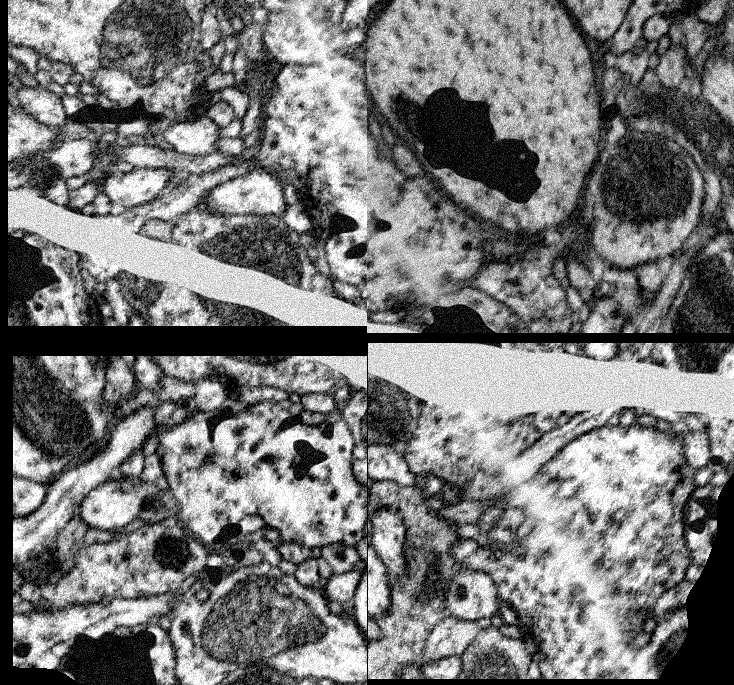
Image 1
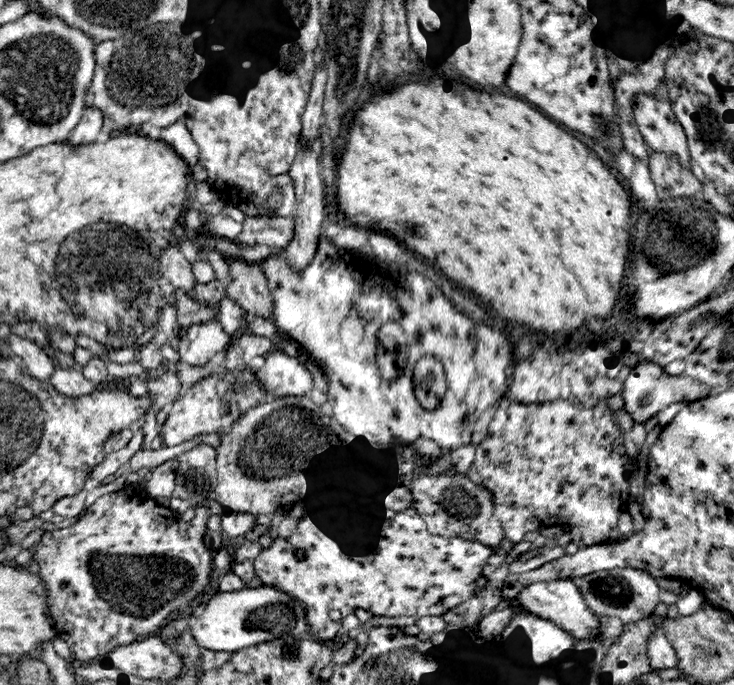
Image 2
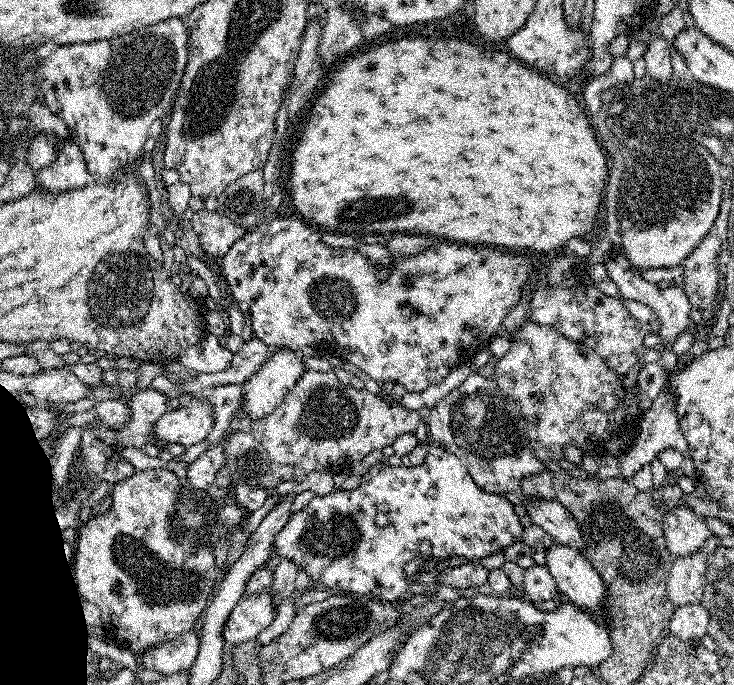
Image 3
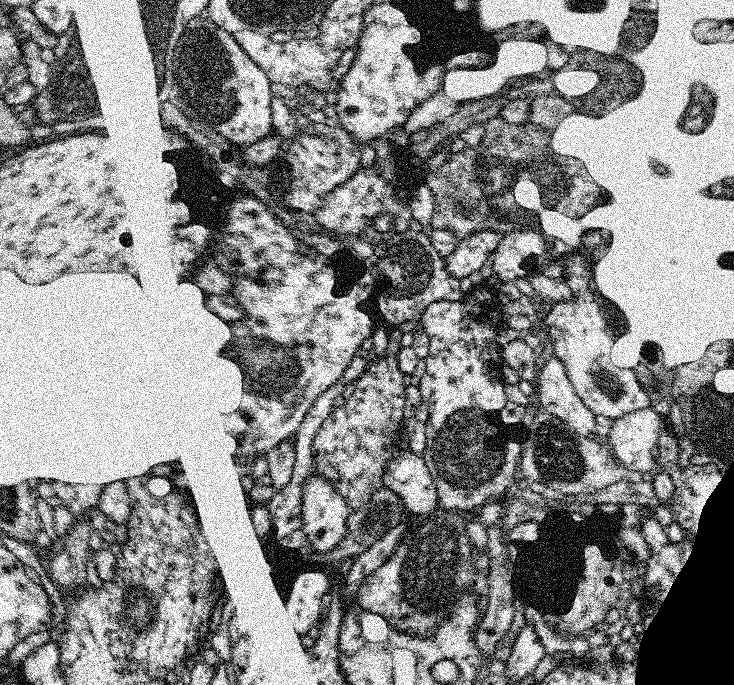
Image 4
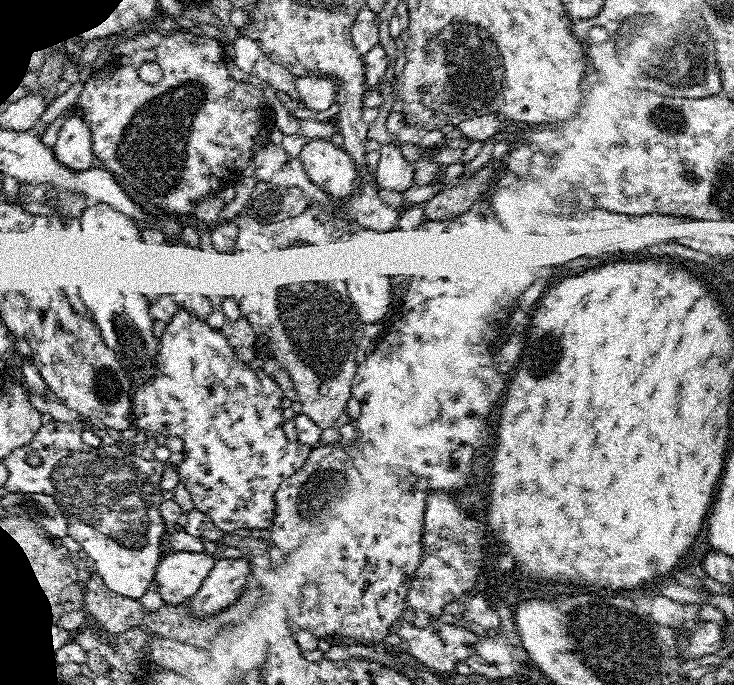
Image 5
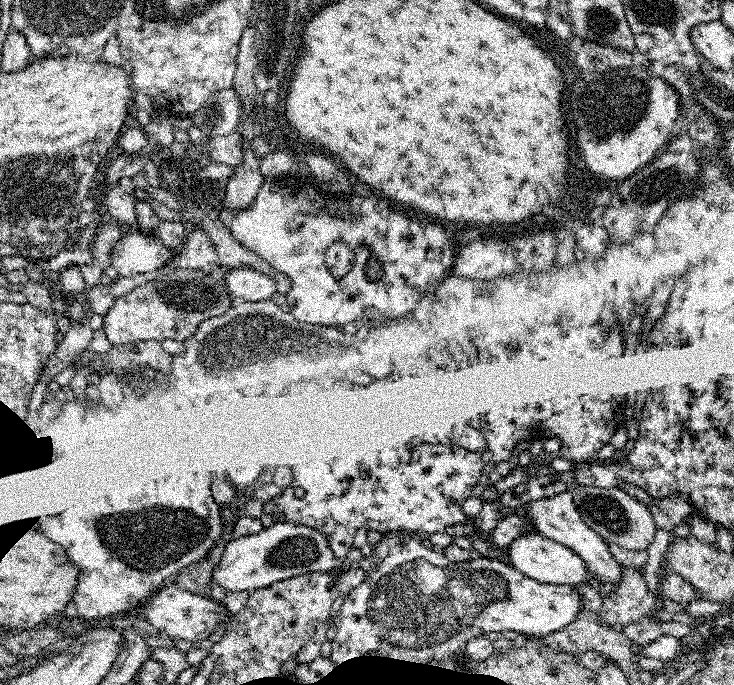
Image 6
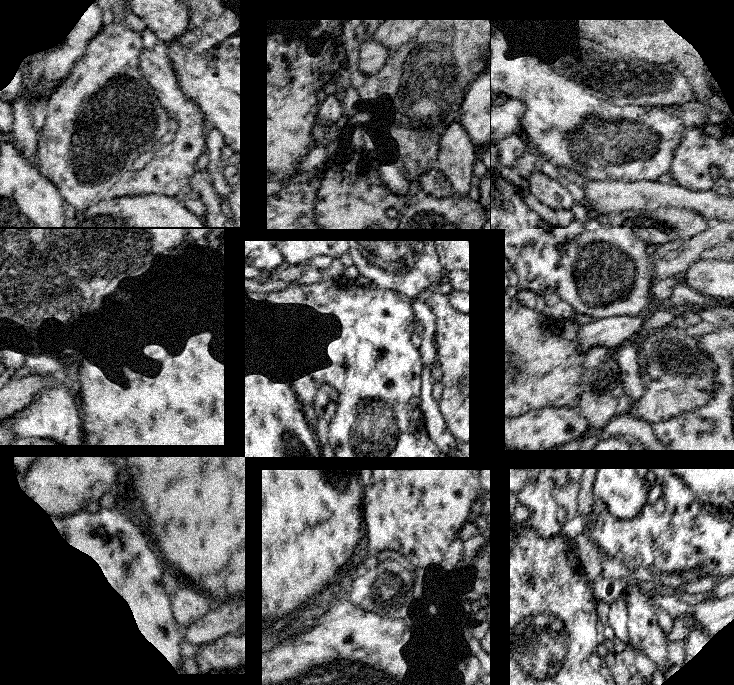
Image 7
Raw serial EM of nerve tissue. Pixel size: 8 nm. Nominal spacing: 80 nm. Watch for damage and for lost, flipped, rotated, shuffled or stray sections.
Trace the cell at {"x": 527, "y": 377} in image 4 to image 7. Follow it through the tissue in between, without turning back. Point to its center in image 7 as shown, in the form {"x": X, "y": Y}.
{"x": 547, "y": 190}

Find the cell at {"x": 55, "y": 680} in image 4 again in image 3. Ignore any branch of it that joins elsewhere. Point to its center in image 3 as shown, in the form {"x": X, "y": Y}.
{"x": 71, "y": 170}

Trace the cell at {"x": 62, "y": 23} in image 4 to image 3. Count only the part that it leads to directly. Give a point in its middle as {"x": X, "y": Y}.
{"x": 711, "y": 64}

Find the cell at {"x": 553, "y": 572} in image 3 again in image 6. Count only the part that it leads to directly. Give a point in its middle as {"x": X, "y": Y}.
{"x": 541, "y": 559}

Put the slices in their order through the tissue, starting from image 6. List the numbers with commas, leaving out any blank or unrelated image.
6, 2, 5, 1, 3, 7, 4

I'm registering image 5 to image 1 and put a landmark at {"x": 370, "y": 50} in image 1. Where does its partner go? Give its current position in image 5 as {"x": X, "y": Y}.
{"x": 580, "y": 270}

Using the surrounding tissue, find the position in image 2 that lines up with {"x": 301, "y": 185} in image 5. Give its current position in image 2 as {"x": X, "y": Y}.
{"x": 187, "y": 451}

